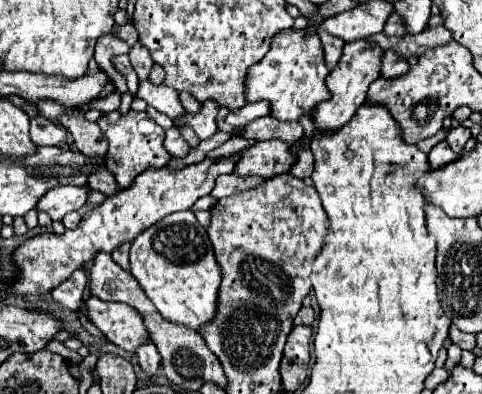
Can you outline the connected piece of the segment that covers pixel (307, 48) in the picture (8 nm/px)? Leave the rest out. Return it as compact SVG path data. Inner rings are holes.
M285 29L283 33L277 33L271 39L271 49L267 51L267 55L249 69L249 73L247 73L247 101L267 99L271 103L271 115L275 119L297 121L303 113L307 113L309 109L313 109L321 101L327 101L327 97L329 97L329 89L325 85L327 75L329 75L329 69L323 61L323 47L321 47L319 35L313 35L313 33L307 35L305 29L303 31Z

